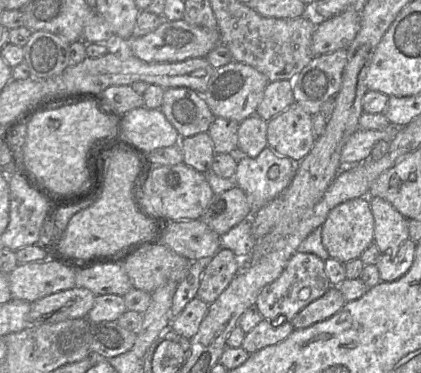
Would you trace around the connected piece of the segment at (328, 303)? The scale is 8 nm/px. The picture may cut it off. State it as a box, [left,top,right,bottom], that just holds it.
[291,286,345,329]

